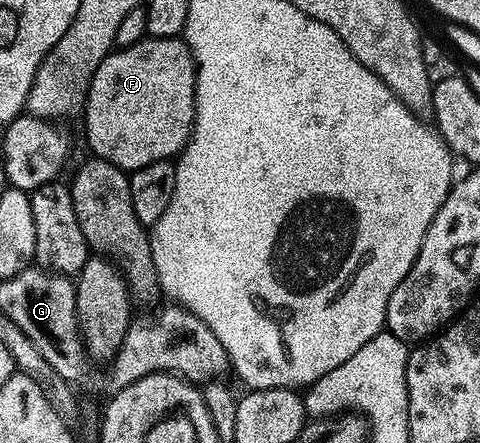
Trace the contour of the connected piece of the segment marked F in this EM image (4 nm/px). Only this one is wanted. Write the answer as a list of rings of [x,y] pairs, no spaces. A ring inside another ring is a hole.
[[[145,37],[134,45],[113,50],[98,65],[88,84],[82,104],[84,135],[92,146],[91,154],[105,159],[125,173],[131,173],[154,161],[175,160],[192,135],[196,116],[196,62],[183,38]]]

